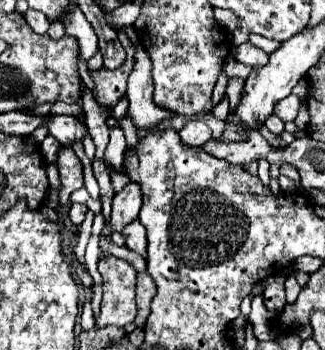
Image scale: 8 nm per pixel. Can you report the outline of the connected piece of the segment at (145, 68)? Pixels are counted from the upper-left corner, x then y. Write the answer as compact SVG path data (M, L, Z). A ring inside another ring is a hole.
M132 25L126 27L116 27L118 31L124 31L128 35L128 39L134 43L134 69L128 77L128 99L130 99L130 107L128 113L132 115L134 123L138 129L150 127L166 117L172 117L170 111L164 111L162 107L156 107L152 103L152 91L154 91L154 83L152 83L152 61L148 57L148 53L144 51L144 47L140 45L138 33Z

